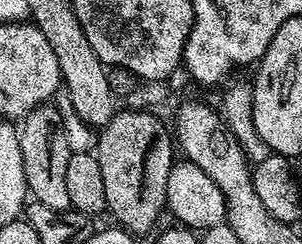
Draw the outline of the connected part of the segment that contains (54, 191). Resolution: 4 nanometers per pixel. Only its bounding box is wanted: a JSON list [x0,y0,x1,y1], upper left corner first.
[19,102,71,209]

